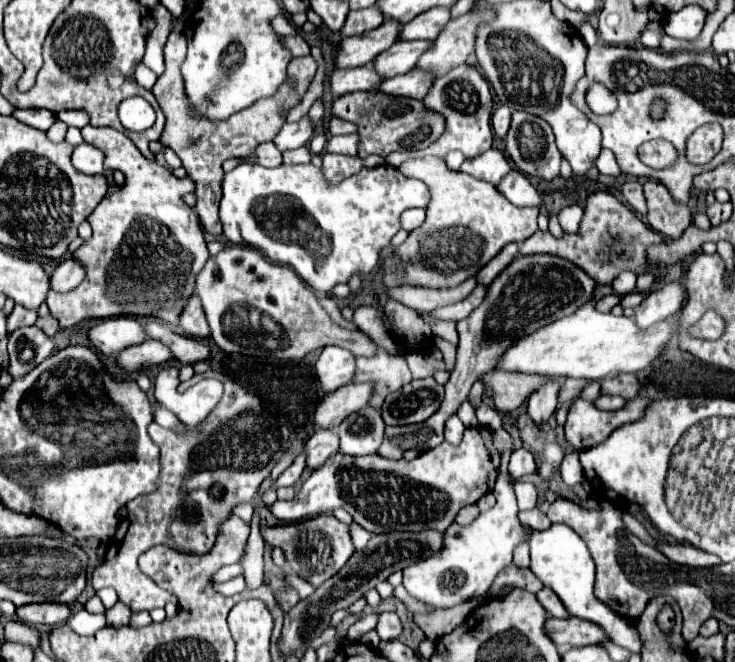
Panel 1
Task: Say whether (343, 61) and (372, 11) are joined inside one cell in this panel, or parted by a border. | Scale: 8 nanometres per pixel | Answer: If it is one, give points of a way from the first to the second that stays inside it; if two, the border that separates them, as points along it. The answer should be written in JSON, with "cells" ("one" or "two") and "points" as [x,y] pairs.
{"cells":"two","points":[[341,37],[358,36],[376,30],[379,26],[381,26],[381,24],[383,24],[383,22],[386,20],[386,17]]}

